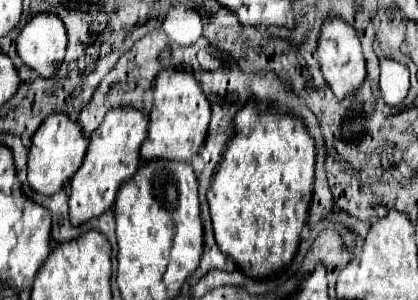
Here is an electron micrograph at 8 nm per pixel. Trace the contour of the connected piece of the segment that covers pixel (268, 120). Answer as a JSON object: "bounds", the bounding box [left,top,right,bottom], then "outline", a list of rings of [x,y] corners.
{"bounds":[207,102,315,280],"outline":[[[255,102],[243,106],[241,114],[235,116],[235,136],[229,140],[223,160],[217,166],[207,200],[211,208],[215,240],[221,252],[233,258],[245,276],[255,280],[269,278],[273,272],[289,266],[295,258],[313,198],[313,164],[315,140],[307,132],[303,120],[289,114],[261,112]]]}

